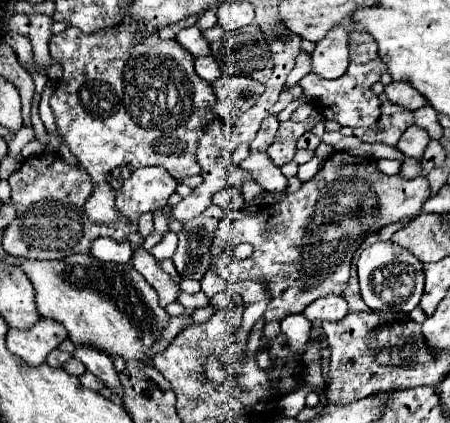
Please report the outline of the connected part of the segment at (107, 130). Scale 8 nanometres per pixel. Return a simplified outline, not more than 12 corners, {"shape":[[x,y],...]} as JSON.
{"shape":[[136,23],[50,39],[56,129],[116,219],[106,173],[200,173],[214,119],[194,57]]}

